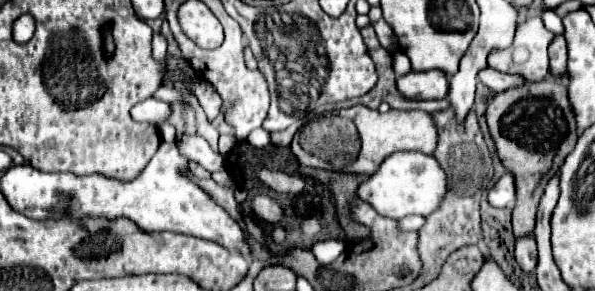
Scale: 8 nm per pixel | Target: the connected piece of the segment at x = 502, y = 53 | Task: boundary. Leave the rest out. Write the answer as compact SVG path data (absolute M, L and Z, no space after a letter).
M532 17L518 25L514 43L508 49L490 51L488 55L488 67L494 67L496 71L508 73L508 75L520 75L526 83L542 81L548 75L548 47L552 43L554 35L544 27L540 17Z

